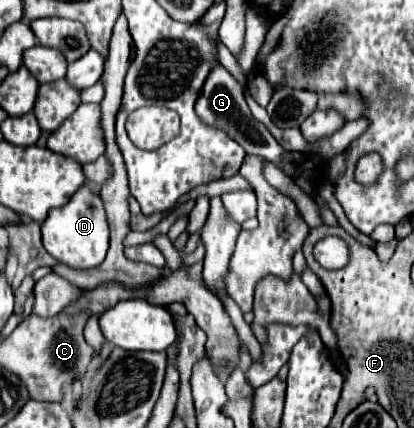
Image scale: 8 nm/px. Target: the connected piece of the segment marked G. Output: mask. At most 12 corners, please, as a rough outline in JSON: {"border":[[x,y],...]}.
{"border":[[224,66],[204,82],[194,110],[248,154],[280,162],[284,148],[254,120]]}

